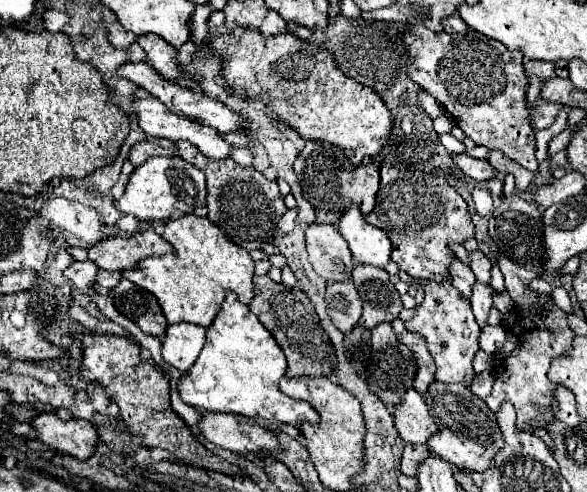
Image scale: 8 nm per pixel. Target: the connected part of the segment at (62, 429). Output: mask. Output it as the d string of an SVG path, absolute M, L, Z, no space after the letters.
M42 413L32 421L32 427L42 443L80 461L90 457L98 443L94 427L84 419L58 419L54 413Z

